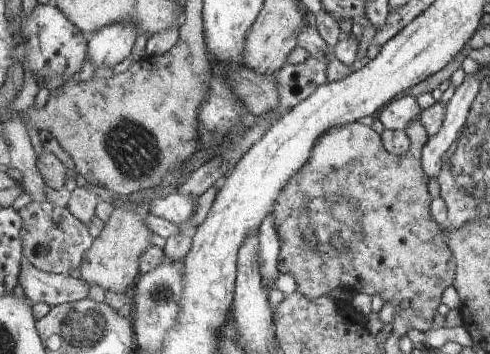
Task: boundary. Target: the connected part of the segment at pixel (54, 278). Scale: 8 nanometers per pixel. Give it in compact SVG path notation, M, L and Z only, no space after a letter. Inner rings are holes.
M25 261L19 285L33 303L49 303L52 307L87 299L89 284L81 278L64 278L59 273L41 270Z

